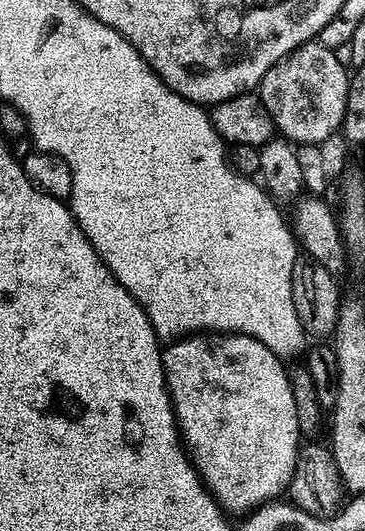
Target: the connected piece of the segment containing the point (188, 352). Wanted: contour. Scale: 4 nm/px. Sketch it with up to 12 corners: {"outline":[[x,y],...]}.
{"outline":[[247,335],[162,352],[178,434],[223,512],[289,488],[287,364]]}

